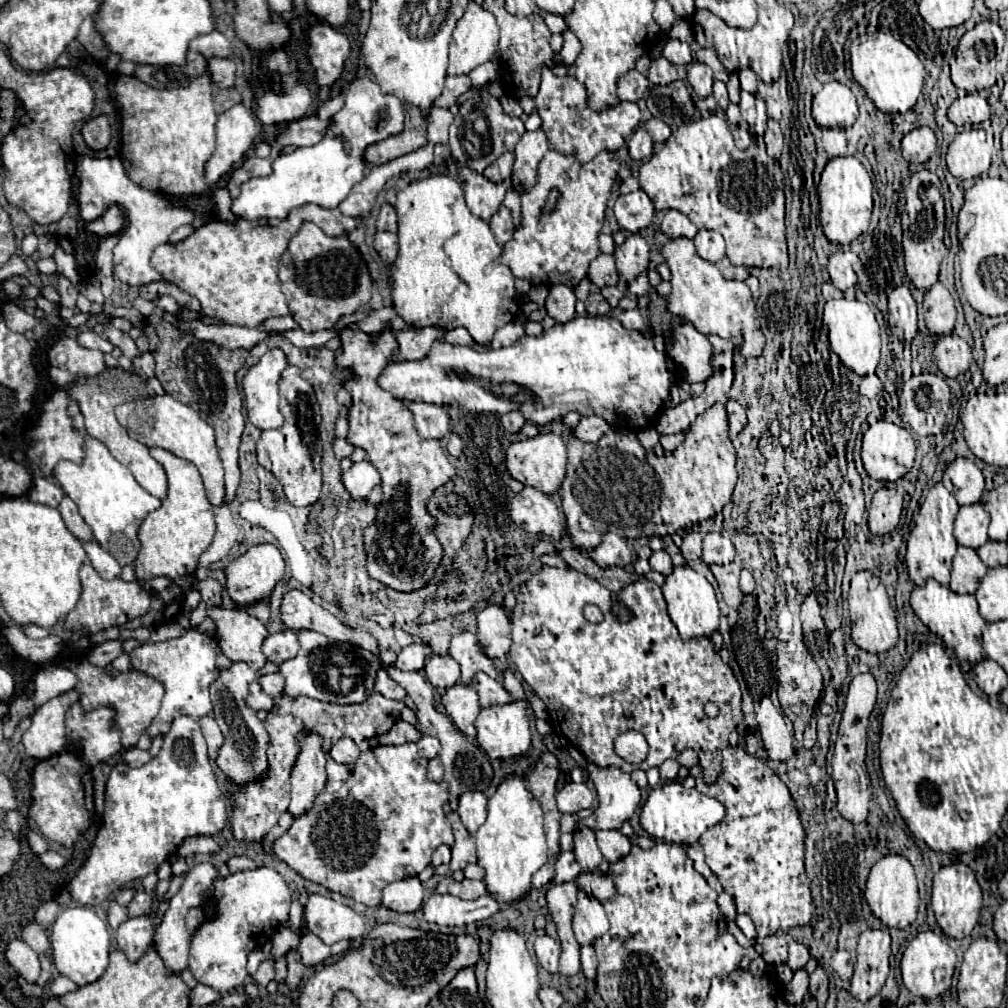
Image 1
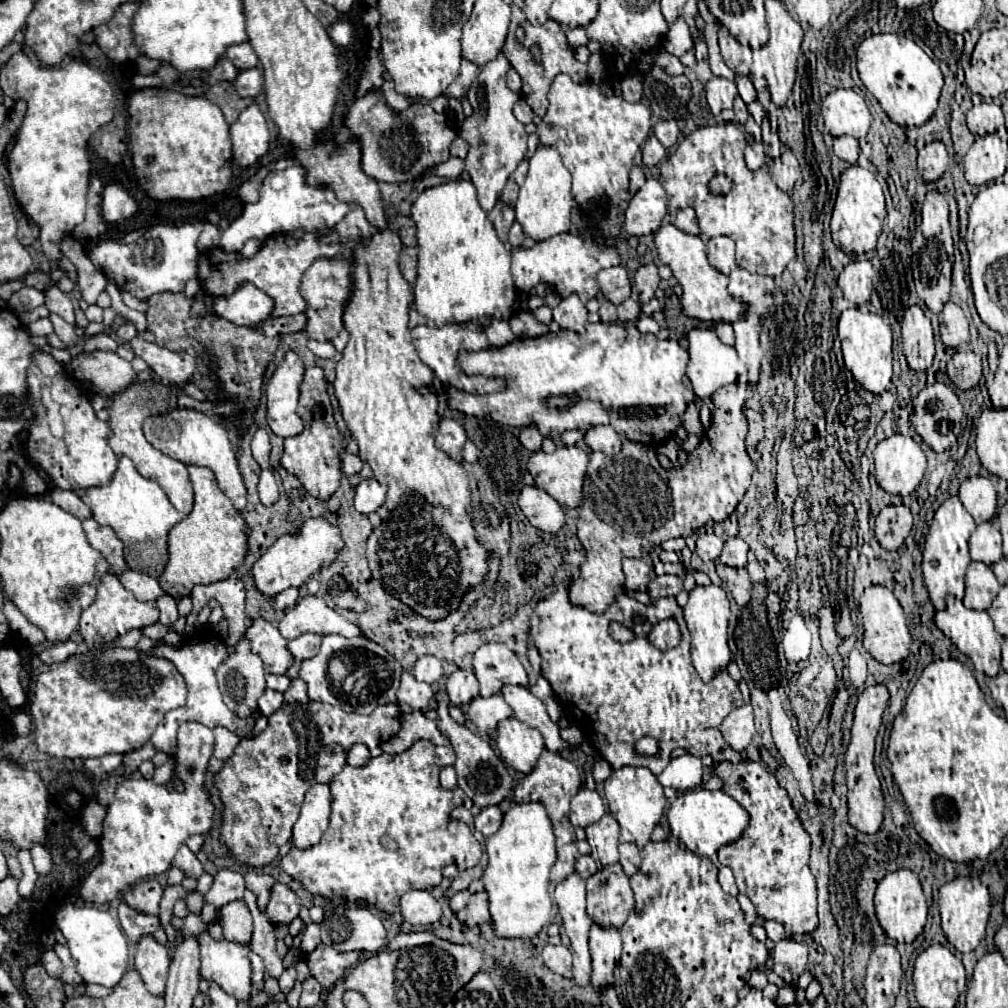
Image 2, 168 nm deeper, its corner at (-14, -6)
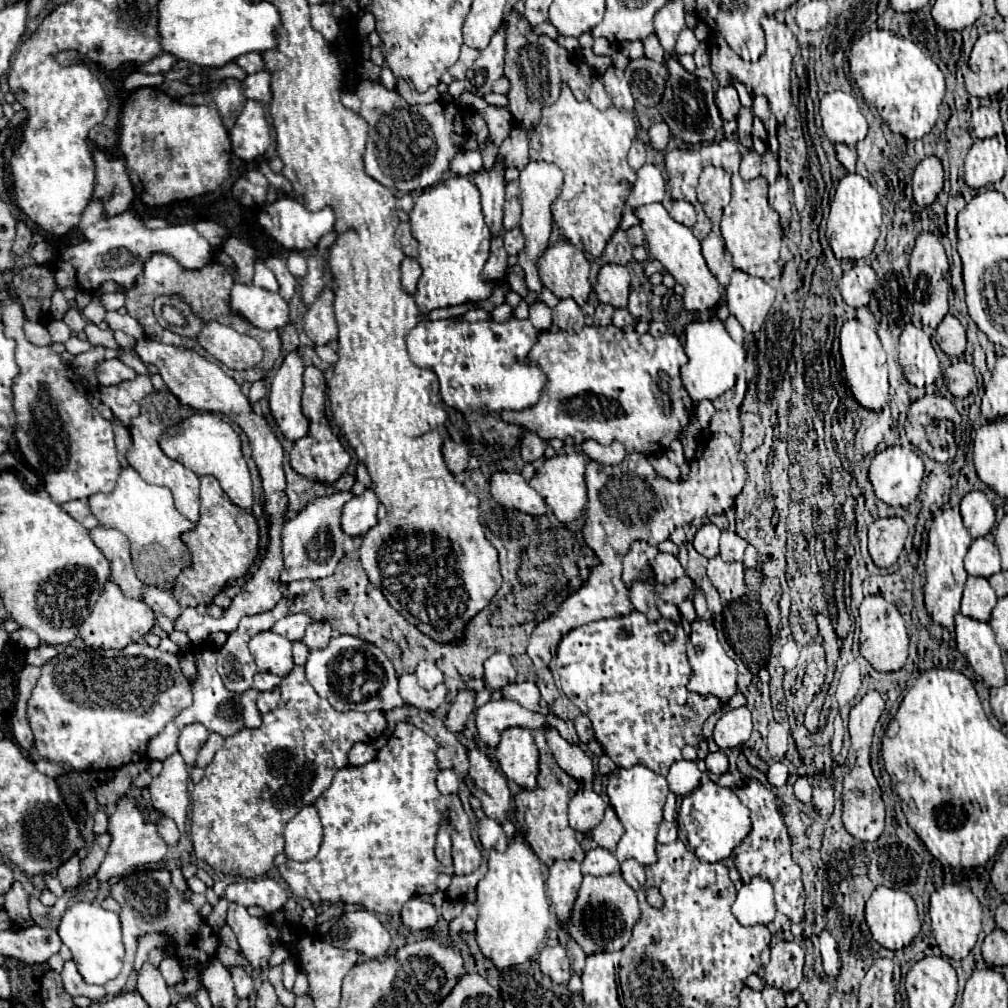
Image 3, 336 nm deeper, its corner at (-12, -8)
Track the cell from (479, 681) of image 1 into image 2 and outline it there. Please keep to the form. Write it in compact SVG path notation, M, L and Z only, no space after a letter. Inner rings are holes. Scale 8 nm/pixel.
M504 685L500 693L502 693L504 701L512 707L514 717L518 721L522 721L530 727L536 727L542 733L548 751L560 751L562 749L558 725L550 721L544 703L538 697L534 697L528 689L514 687L514 685Z

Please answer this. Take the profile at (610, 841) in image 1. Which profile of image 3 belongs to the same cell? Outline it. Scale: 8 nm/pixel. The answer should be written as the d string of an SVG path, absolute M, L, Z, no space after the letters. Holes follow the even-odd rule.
M624 861L622 863L622 877L624 881L634 889L638 891L644 883L646 883L646 875L644 875L644 867L636 861Z

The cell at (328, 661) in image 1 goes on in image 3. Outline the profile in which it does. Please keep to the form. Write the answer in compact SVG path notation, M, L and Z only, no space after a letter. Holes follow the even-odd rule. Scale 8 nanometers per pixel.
M340 635L330 639L328 647L310 651L306 679L336 711L388 711L404 705L398 693L398 677L384 651L368 641L360 641L358 637Z

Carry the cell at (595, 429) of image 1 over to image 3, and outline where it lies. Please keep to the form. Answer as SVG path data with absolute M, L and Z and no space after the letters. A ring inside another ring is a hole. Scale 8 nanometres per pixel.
M584 441L582 445L584 453L602 465L618 465L626 457L626 449L620 441L614 441L612 445L600 445L598 441Z

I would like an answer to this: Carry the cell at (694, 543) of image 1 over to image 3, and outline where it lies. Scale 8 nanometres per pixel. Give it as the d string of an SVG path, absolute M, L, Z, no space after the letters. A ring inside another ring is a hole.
M708 523L708 525L704 525L704 527L698 529L698 533L694 535L692 545L694 545L694 549L700 555L704 555L704 557L710 559L710 557L718 555L718 539L720 539L720 529L716 525Z

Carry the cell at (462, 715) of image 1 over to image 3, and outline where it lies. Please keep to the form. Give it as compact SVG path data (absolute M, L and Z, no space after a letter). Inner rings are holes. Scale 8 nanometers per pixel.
M510 699L488 701L484 707L476 709L476 727L480 739L488 747L496 747L500 741L500 733L510 727L528 727L540 729L546 725L546 715L528 711L520 703Z

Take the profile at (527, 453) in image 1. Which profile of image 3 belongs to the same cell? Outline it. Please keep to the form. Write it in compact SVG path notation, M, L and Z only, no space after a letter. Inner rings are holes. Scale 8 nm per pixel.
M582 453L556 455L552 459L546 459L542 469L538 469L536 475L530 479L530 487L534 487L542 495L544 503L554 511L556 519L562 523L572 523L574 519L578 519L588 505L584 467L586 467L586 457Z

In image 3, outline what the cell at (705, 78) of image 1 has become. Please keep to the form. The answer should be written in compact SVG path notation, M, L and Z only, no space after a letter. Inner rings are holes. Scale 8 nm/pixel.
M722 87L716 91L716 105L720 109L720 115L724 121L732 121L738 117L740 111L740 99L734 87Z

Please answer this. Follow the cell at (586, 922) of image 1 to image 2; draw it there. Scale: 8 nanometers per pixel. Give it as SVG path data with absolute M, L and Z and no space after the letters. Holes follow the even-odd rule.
M598 923L590 929L592 953L592 985L600 991L604 985L614 983L614 967L622 953L622 939L616 927L602 927Z

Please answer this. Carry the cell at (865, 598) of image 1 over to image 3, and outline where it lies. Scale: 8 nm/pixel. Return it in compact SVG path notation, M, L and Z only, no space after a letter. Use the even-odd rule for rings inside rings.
M864 597L860 605L860 655L876 671L898 671L906 663L909 644L906 625L896 605L888 603L882 597Z

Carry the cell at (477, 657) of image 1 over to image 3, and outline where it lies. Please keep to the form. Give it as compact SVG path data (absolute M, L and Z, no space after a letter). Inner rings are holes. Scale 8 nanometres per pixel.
M496 653L492 655L486 663L484 663L484 681L486 681L486 689L476 693L476 707L482 707L490 695L496 689L502 689L508 683L514 683L516 679L516 667L512 665L512 659L504 653Z

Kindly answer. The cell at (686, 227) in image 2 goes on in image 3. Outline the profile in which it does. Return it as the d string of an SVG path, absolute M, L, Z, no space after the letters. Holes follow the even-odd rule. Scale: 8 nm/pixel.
M674 201L670 215L672 215L672 219L676 219L678 223L688 225L688 227L692 227L696 223L696 211L694 211L692 203L688 203L688 201Z

